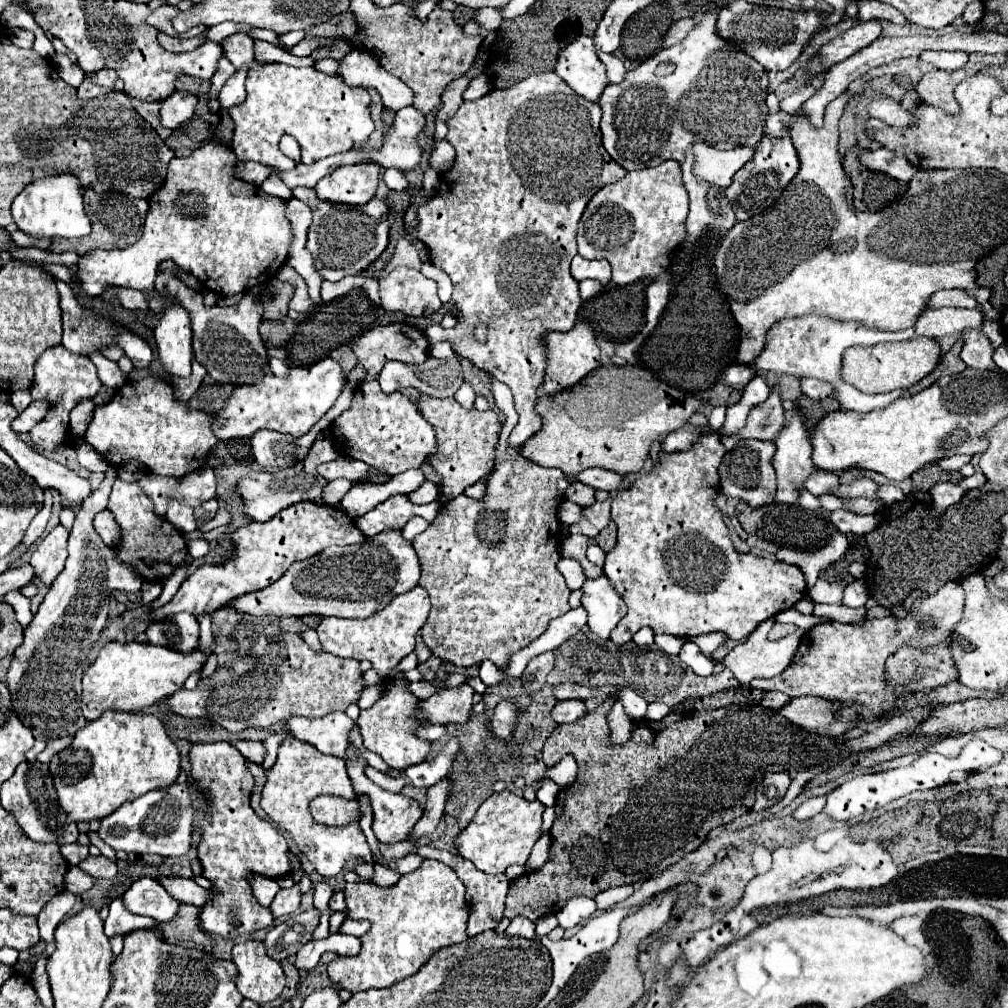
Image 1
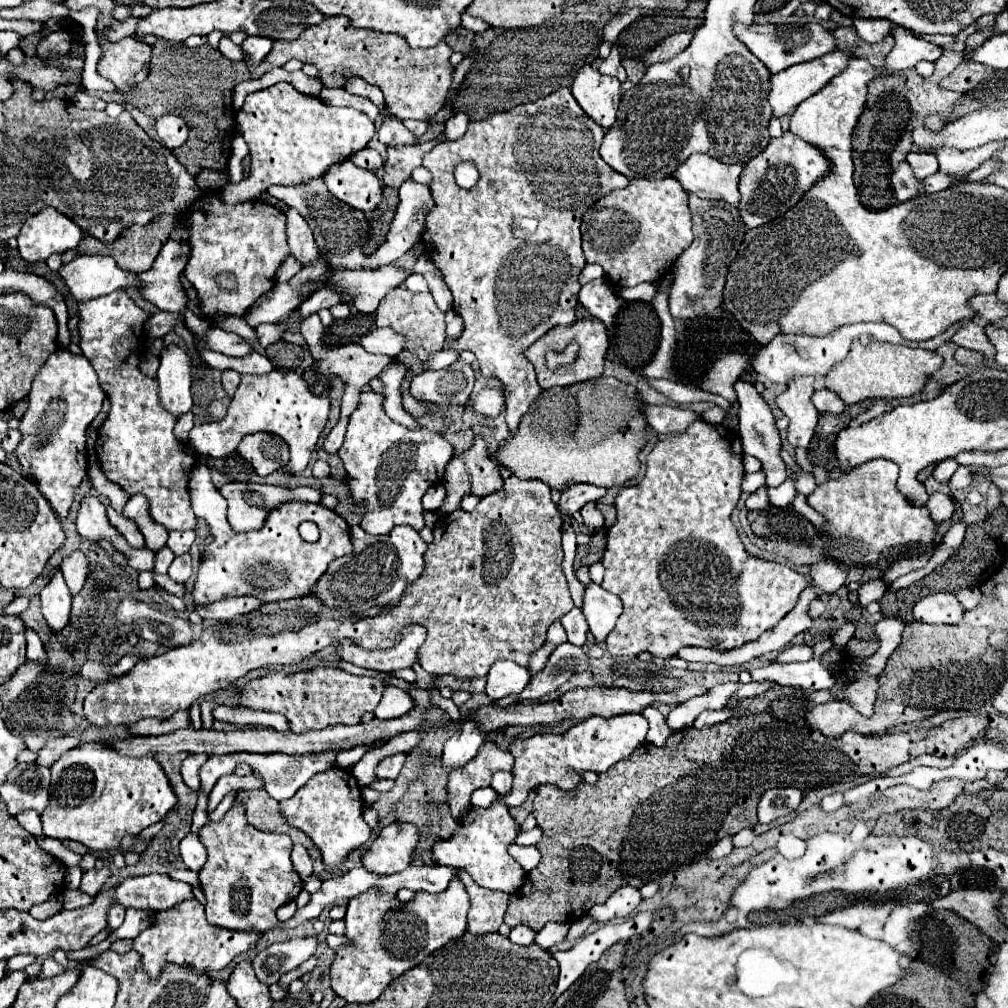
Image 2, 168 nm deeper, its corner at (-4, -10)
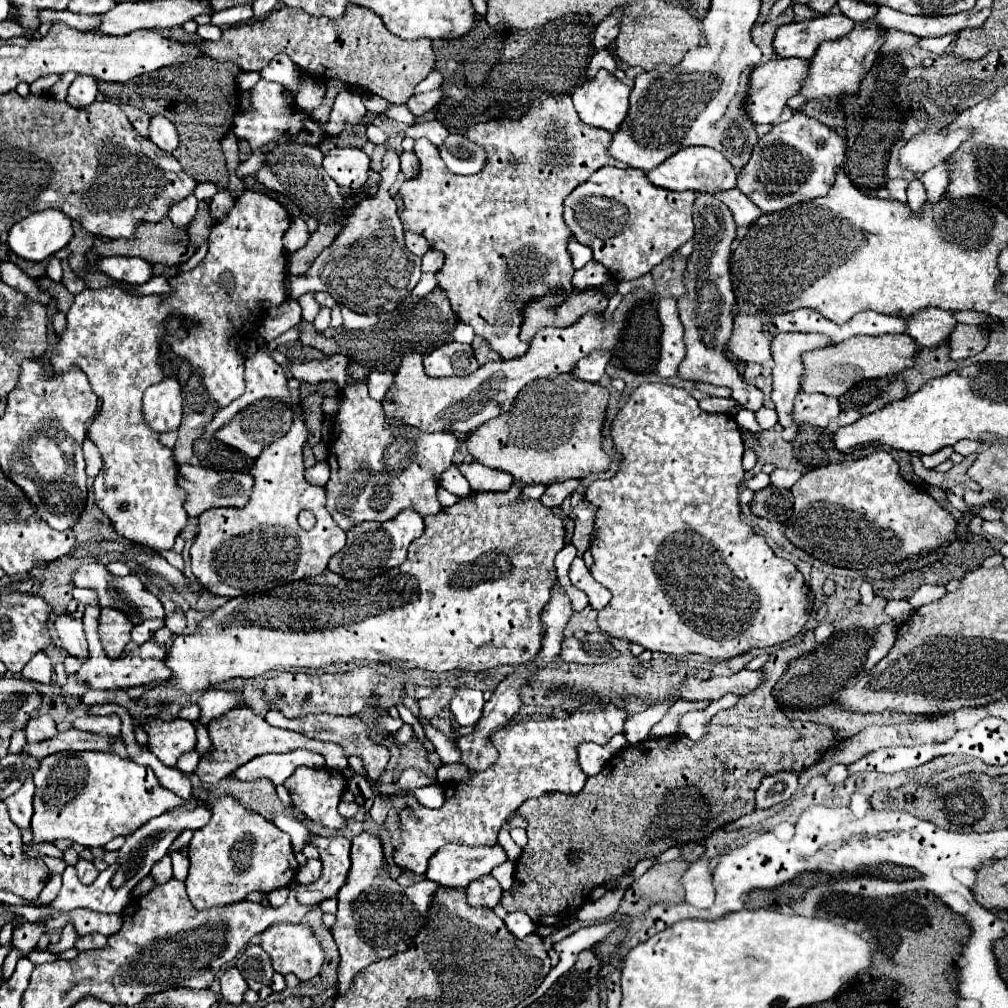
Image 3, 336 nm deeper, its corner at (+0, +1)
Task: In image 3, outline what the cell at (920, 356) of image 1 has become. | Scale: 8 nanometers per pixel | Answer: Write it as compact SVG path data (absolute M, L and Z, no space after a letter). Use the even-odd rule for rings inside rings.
M883 334L883 336L855 336L839 344L831 344L825 348L817 348L805 352L801 356L805 374L801 380L803 392L819 392L827 396L843 396L849 388L853 388L861 380L885 378L891 374L899 374L905 368L915 364L917 346L915 340L907 334Z

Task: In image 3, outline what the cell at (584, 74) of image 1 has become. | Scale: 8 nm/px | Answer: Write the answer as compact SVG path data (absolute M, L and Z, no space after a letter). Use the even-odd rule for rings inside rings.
M601 70L593 80L579 86L573 94L573 104L583 124L617 132L627 116L631 86L625 86L611 72Z

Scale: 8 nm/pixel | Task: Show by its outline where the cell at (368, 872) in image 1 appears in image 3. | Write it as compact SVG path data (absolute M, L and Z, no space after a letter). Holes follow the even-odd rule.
M447 844L431 858L427 876L441 886L467 888L471 880L489 874L505 860L507 854L499 844L475 848L463 844Z

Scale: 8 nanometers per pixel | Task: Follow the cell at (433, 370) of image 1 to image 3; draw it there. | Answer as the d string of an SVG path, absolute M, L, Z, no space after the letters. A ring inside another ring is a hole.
M449 342L443 344L441 348L435 348L431 354L425 356L423 364L427 374L433 378L463 376L479 368L473 348L469 344L459 344L459 342Z

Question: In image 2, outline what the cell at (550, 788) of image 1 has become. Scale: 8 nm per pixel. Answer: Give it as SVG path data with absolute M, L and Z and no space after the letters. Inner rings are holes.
M538 826L527 832L520 832L514 843L517 845L535 845L543 836L542 829Z

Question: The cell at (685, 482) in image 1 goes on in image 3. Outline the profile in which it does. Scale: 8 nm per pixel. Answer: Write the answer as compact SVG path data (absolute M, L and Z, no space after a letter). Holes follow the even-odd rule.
M643 384L635 388L629 394L629 400L625 406L617 412L613 424L611 424L611 440L613 448L621 452L621 464L613 478L607 480L595 480L585 488L585 500L597 506L597 536L591 544L591 554L595 558L595 564L591 568L591 574L597 582L601 582L607 590L611 590L613 598L609 604L599 612L599 628L615 638L627 638L629 642L639 642L647 650L659 650L669 654L705 654L709 658L729 660L739 654L745 654L753 648L767 648L775 646L779 642L791 640L797 636L803 626L809 622L811 612L807 610L807 594L809 586L803 580L803 574L783 558L777 558L763 536L755 534L755 530L741 520L739 512L739 484L745 476L741 468L741 456L743 456L743 438L741 430L733 416L729 414L707 414L699 408L697 400L685 392L683 388L675 388L669 384Z

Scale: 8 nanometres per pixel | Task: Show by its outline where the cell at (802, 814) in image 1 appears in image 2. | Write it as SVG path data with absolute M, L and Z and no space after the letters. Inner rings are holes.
M833 793L833 795L827 795L821 799L821 809L831 813L831 811L837 811L841 805L843 805L843 793Z

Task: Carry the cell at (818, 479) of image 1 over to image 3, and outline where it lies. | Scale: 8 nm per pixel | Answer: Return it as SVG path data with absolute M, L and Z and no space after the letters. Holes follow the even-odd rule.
M799 392L795 396L793 408L793 424L784 428L782 438L791 442L797 437L799 424L811 424L815 428L827 428L831 420L839 416L839 400L825 396L825 394L807 394Z

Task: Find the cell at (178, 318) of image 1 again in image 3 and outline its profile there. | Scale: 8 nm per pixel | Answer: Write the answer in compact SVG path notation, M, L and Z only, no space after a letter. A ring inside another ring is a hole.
M165 378L159 384L153 384L143 394L143 418L145 424L157 432L171 432L181 426L183 416L183 398L181 384L175 378Z

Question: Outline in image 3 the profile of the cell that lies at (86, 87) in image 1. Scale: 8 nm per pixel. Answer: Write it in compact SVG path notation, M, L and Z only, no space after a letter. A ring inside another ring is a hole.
M77 76L69 86L67 102L75 108L83 108L95 102L97 96L97 80L93 76Z

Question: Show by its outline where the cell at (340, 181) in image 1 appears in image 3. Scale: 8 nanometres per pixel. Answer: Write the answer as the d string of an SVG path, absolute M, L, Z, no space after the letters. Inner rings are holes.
M333 148L323 168L341 188L361 188L367 182L369 156L361 148Z

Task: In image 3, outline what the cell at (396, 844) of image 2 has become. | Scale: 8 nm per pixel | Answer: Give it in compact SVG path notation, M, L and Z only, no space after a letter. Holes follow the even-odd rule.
M367 832L353 838L351 870L345 884L337 892L337 922L331 928L341 954L339 992L347 992L351 980L369 964L381 958L389 958L397 952L405 952L409 948L417 932L423 928L435 892L437 884L433 884L431 880L421 880L409 888L399 886L393 878L387 876L379 838Z

